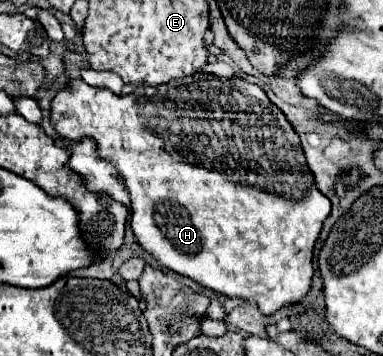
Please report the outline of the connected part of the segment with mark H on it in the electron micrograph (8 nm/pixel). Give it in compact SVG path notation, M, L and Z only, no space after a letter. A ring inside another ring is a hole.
M196 72L192 76L174 78L166 84L160 84L160 86L140 84L130 94L116 96L114 92L110 92L106 88L102 88L102 90L92 88L82 78L76 78L76 80L68 82L64 88L60 88L60 92L52 98L52 102L50 102L50 122L62 138L78 140L78 138L84 138L84 136L92 136L98 142L100 158L112 160L112 164L118 166L118 170L124 174L124 182L128 186L130 198L132 198L130 226L134 224L136 242L148 254L152 254L162 266L178 272L182 276L188 276L188 278L196 280L198 284L202 284L206 288L212 288L212 290L216 290L224 296L254 300L258 304L260 312L266 314L266 316L274 314L282 306L300 302L300 298L306 296L306 292L310 290L310 282L312 282L312 274L314 274L314 270L312 270L314 242L318 240L322 222L330 214L332 204L314 184L314 176L306 166L306 158L304 158L298 134L288 124L284 114L268 100L266 92L260 86L256 86L252 82L246 82L242 78L218 78L218 76L212 76L212 74ZM268 174L274 174L274 188L268 188L268 182L270 182Z

